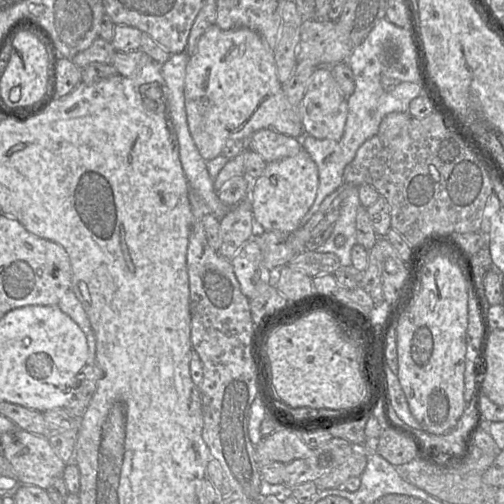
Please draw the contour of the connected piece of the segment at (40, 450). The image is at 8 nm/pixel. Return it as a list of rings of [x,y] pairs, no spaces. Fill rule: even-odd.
[[[21,428],[5,433],[1,438],[3,450],[1,454],[10,462],[16,475],[23,484],[36,485],[48,489],[56,479],[62,478],[68,464],[64,462],[51,447],[48,438],[36,435]]]

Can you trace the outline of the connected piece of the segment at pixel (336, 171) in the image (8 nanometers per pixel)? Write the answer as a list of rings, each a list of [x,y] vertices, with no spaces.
[[[382,19],[365,40],[353,49],[345,63],[354,74],[355,89],[347,97],[348,114],[342,138],[334,141],[303,135],[300,139],[302,149],[308,152],[319,172],[316,199],[302,219],[301,226],[316,213],[328,195],[342,186],[345,167],[354,159],[359,147],[378,134],[382,120],[393,112],[407,112],[413,99],[429,93],[425,85],[419,44],[410,25],[402,28]]]

